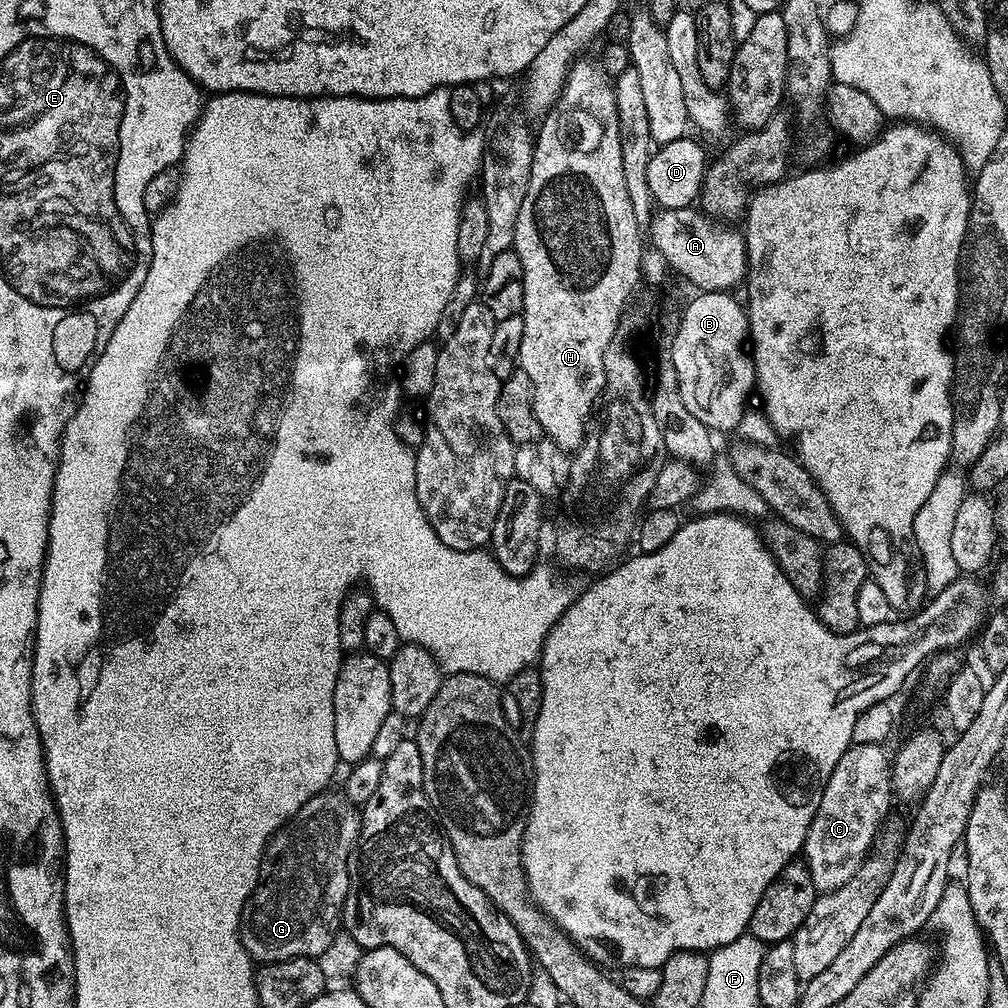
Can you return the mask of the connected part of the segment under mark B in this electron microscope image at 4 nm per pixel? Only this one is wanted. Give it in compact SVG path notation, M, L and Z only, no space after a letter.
M700 292L687 305L683 305L680 313L678 334L672 343L672 361L674 371L678 374L678 387L682 390L682 402L686 402L686 410L698 418L713 433L735 433L749 407L748 395L753 395L756 388L756 368L752 365L752 357L746 347L748 335L748 313L745 305L740 304L728 292Z

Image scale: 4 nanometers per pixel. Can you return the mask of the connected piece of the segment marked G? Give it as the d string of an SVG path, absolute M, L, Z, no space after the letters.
M332 791L319 792L307 800L268 843L260 862L260 883L240 921L240 937L253 961L274 964L295 956L320 957L341 927L342 913L350 900L350 861L360 839L362 812L343 791Z

